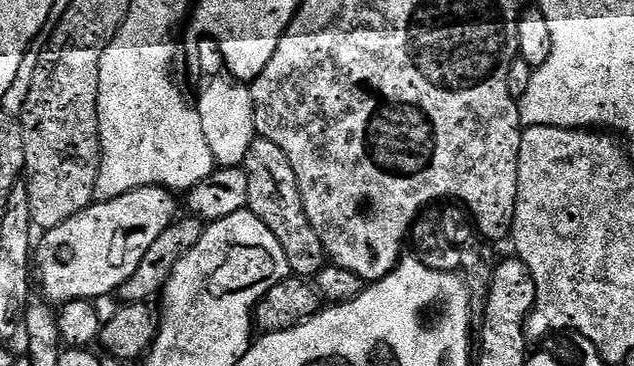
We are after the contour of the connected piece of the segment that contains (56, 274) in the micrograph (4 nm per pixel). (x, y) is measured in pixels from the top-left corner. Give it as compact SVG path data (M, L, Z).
M140 187L134 191L128 191L123 193L119 197L115 197L111 201L92 202L89 206L84 207L79 213L75 213L75 217L71 217L67 221L63 221L59 225L48 228L44 232L45 235L41 239L41 244L36 244L35 247L35 279L41 282L41 291L46 300L50 304L60 305L62 303L70 303L76 299L87 299L90 301L98 301L104 295L120 292L120 289L124 283L131 277L131 273L135 273L135 269L139 269L139 261L143 261L143 253L147 253L147 249L151 249L151 245L159 237L159 233L163 233L163 229L167 229L173 224L174 219L178 218L179 211L177 211L177 203L175 200L174 192L170 191L167 187Z

